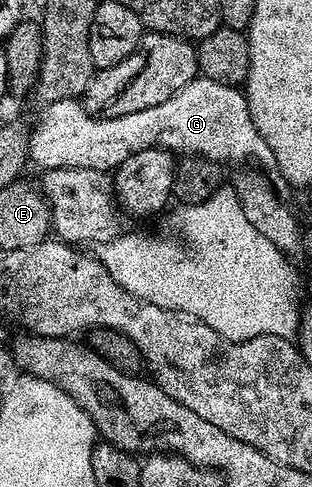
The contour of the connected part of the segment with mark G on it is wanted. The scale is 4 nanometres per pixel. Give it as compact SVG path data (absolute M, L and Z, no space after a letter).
M201 76L182 86L180 90L160 105L150 106L145 110L132 111L130 114L120 114L116 118L102 118L88 114L78 100L57 100L49 105L42 116L42 124L33 125L32 143L28 153L28 160L38 170L48 168L87 168L110 172L121 166L126 158L132 158L141 150L162 148L175 154L207 157L221 164L228 162L244 162L252 160L256 165L273 171L275 169L275 155L260 137L256 126L251 122L251 111L245 93L239 88L224 85L215 80Z

